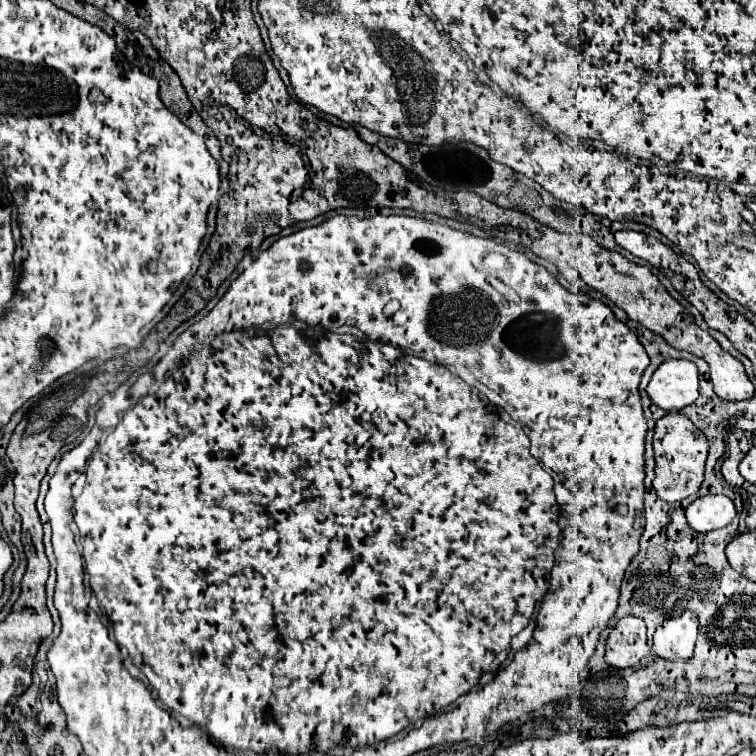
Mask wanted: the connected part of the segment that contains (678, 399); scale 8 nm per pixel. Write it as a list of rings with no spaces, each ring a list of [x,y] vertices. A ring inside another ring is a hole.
[[[664,360],[648,384],[648,396],[662,410],[680,412],[698,398],[698,368],[690,360]]]

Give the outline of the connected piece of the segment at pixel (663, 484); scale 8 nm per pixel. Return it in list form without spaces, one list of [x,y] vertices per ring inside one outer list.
[[[666,414],[656,422],[656,434],[652,446],[654,446],[654,462],[656,462],[652,486],[658,498],[666,502],[680,502],[686,496],[696,494],[704,480],[704,462],[710,448],[700,428],[696,428],[688,416]]]

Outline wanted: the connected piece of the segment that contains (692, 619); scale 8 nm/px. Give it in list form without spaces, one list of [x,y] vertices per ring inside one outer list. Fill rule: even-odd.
[[[684,612],[676,620],[662,622],[654,632],[652,652],[664,660],[688,660],[692,658],[698,634],[698,616]]]

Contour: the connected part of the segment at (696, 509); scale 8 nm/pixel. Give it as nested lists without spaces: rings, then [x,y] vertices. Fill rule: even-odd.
[[[700,496],[686,508],[688,524],[696,532],[710,532],[728,526],[736,516],[734,502],[728,496]]]

